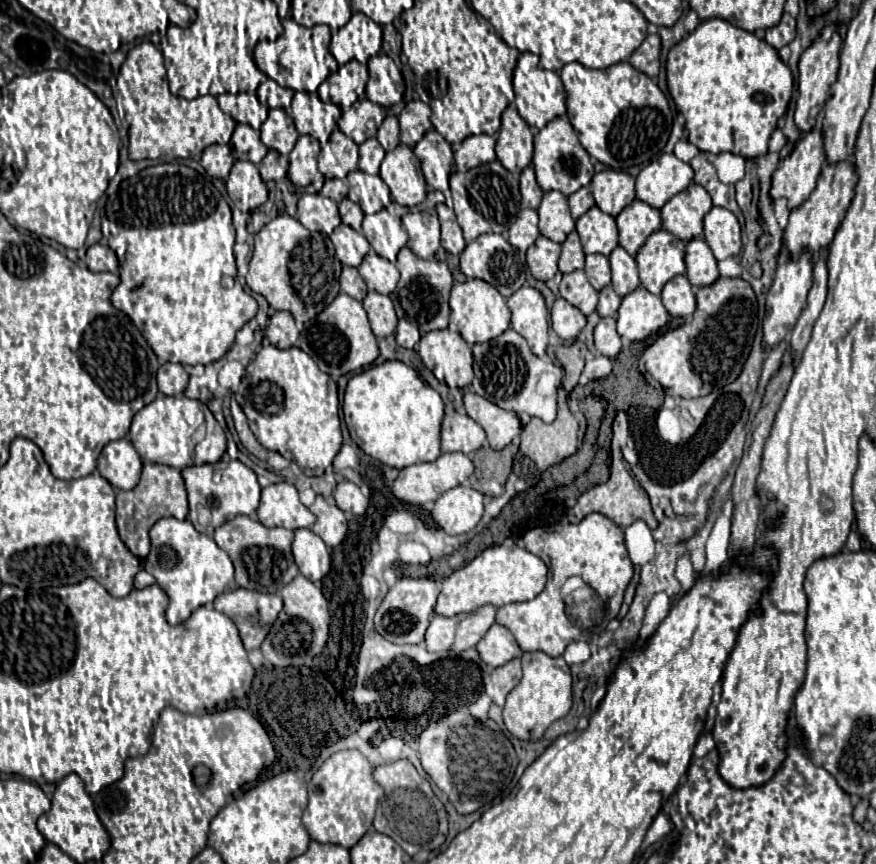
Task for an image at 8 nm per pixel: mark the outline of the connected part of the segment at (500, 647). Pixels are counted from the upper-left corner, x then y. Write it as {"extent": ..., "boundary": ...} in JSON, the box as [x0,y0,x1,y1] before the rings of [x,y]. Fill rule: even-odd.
{"extent":[476,624,522,668],"boundary":[[[494,624],[488,630],[488,634],[478,642],[476,650],[480,652],[480,658],[492,668],[504,666],[506,662],[522,656],[522,650],[512,632],[500,624]]]}

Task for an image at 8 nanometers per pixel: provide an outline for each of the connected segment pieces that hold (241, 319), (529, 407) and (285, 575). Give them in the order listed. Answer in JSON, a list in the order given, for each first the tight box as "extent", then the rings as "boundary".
[{"extent":[101,162,258,366],"boundary":[[[172,162],[172,166],[168,164],[168,166],[150,166],[150,168],[144,168],[136,176],[130,176],[126,180],[120,180],[120,184],[114,184],[112,182],[108,186],[106,194],[108,194],[106,215],[103,215],[101,218],[101,231],[103,236],[111,236],[108,245],[116,253],[120,266],[120,286],[112,294],[112,306],[130,316],[130,320],[144,334],[146,342],[150,344],[150,348],[160,358],[160,362],[176,362],[176,364],[182,364],[182,366],[186,366],[186,364],[192,364],[192,366],[194,364],[204,364],[206,366],[206,364],[212,364],[212,362],[224,358],[226,352],[230,350],[230,346],[234,344],[236,332],[246,322],[250,322],[256,316],[258,304],[256,304],[256,300],[248,292],[244,292],[244,288],[240,286],[240,282],[238,281],[237,265],[234,256],[236,234],[234,226],[232,226],[232,212],[230,206],[226,204],[226,200],[222,198],[222,194],[212,184],[212,178],[210,176],[202,176],[202,174],[198,174],[196,170],[192,170],[192,168],[184,166],[184,164]]]},{"extent":[472,328,562,422],"boundary":[[[508,328],[502,336],[494,338],[492,342],[474,344],[472,388],[478,396],[494,402],[504,410],[536,416],[544,422],[554,422],[560,382],[562,382],[562,368],[556,366],[547,353],[544,358],[534,356],[526,340],[512,328]]]},{"extent":[216,516,296,594],"boundary":[[[250,516],[234,518],[216,530],[216,544],[232,558],[236,570],[236,584],[246,590],[278,594],[288,582],[296,578],[296,564],[290,552],[294,532],[286,528],[266,528]]]}]

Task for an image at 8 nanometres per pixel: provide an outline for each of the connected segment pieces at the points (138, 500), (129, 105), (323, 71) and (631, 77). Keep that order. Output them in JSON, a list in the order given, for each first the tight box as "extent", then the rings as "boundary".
[{"extent":[116,464,188,558],"boundary":[[[144,464],[140,484],[130,492],[118,492],[116,494],[116,526],[120,532],[120,538],[130,548],[132,554],[138,558],[146,558],[150,554],[150,528],[154,522],[166,516],[176,516],[178,520],[186,520],[188,516],[188,498],[184,480],[178,470],[172,470],[170,466],[160,464]]]},{"extent":[117,42,236,158],"boundary":[[[142,42],[128,52],[117,76],[117,89],[124,98],[124,108],[132,116],[130,122],[130,158],[194,158],[212,144],[228,144],[236,122],[224,114],[214,96],[198,96],[194,100],[172,96],[164,68],[164,56],[152,42]]]},{"extent":[254,18,339,92],"boundary":[[[292,18],[282,20],[284,32],[274,42],[258,42],[254,48],[256,66],[280,86],[292,88],[296,92],[316,92],[316,88],[335,72],[339,65],[329,51],[331,41],[330,28],[326,25],[316,25],[306,28],[296,24]]]},{"extent":[560,62,672,172],"boundary":[[[572,62],[560,70],[560,78],[566,88],[568,118],[592,158],[620,172],[630,172],[634,166],[644,168],[660,158],[672,130],[672,112],[652,78],[640,74],[628,62],[604,70],[590,70]]]}]

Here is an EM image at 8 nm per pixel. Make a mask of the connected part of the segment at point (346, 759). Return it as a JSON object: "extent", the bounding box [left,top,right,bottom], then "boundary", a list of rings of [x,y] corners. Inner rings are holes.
{"extent":[302,750,382,848],"boundary":[[[358,750],[332,754],[308,782],[308,806],[302,822],[312,840],[352,848],[370,828],[382,788],[372,778],[372,764]]]}

